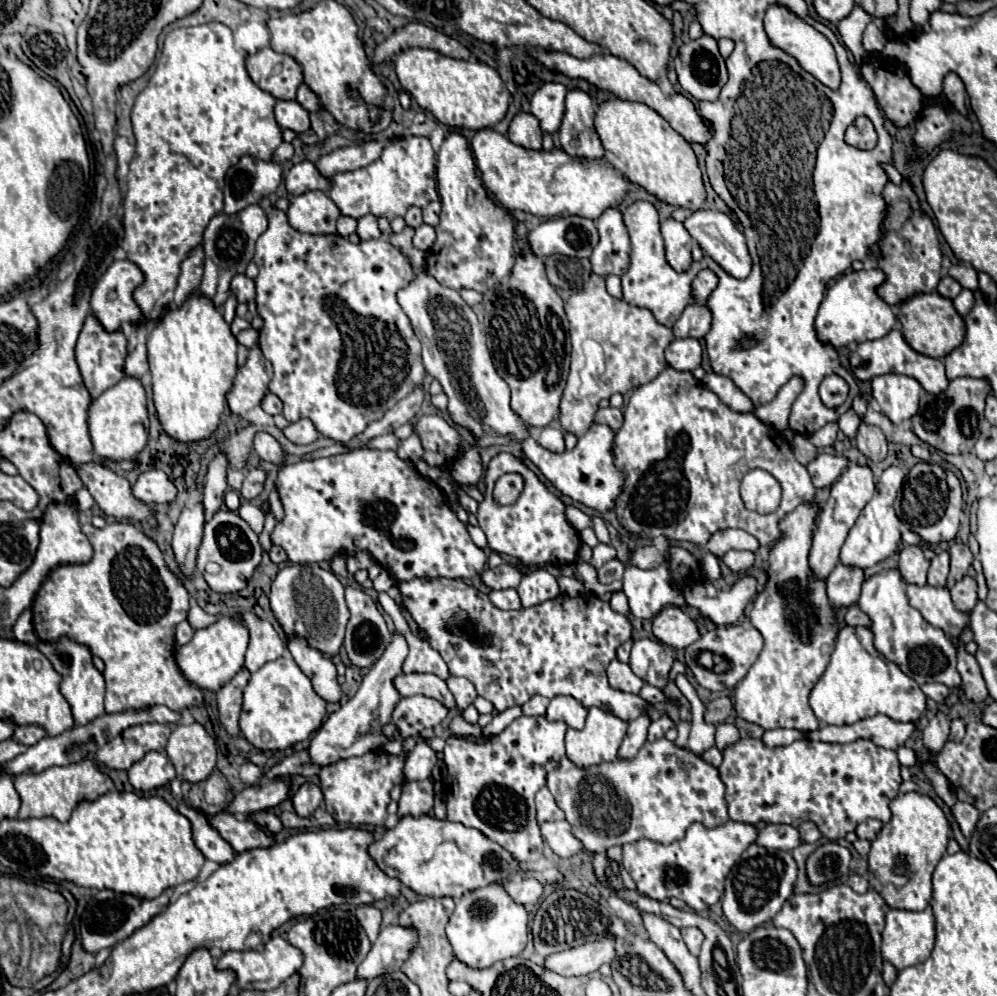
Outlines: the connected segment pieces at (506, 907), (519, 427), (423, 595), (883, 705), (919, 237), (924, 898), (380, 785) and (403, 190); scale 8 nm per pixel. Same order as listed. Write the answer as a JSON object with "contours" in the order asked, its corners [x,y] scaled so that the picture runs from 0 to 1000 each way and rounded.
{"contours":[[[[502,888],[465,898],[447,928],[447,940],[455,952],[455,960],[471,972],[491,972],[499,964],[520,960],[528,952],[530,936],[530,916],[518,908]]],[[[423,273],[407,289],[399,291],[399,305],[411,319],[415,335],[423,343],[423,363],[427,373],[441,384],[445,396],[449,398],[451,420],[475,440],[475,446],[471,446],[463,454],[461,462],[457,462],[457,466],[451,470],[457,484],[475,488],[485,474],[479,458],[481,450],[524,444],[534,438],[534,430],[526,426],[512,410],[512,390],[495,371],[491,353],[487,349],[487,337],[481,331],[477,315],[457,291],[439,285],[433,277]]],[[[417,580],[399,586],[401,592],[401,612],[407,612],[421,635],[425,635],[427,645],[441,655],[453,679],[465,679],[475,689],[479,699],[491,703],[499,715],[514,709],[524,709],[536,697],[554,701],[560,697],[574,699],[586,711],[606,711],[626,725],[638,723],[644,715],[654,715],[654,707],[638,697],[628,697],[616,693],[610,687],[608,671],[618,661],[618,651],[634,639],[634,627],[628,618],[616,614],[610,604],[604,604],[596,596],[572,600],[568,596],[558,598],[558,602],[548,602],[542,608],[524,612],[499,612],[491,600],[479,594],[475,588],[453,580]]],[[[847,629],[841,635],[832,667],[812,695],[812,711],[822,725],[847,729],[879,717],[889,717],[901,725],[921,725],[927,717],[927,695],[899,667],[887,663],[878,652],[876,642],[871,630]]],[[[891,181],[891,185],[887,187],[887,203],[891,205],[891,209],[887,225],[883,227],[885,239],[881,245],[883,259],[879,269],[889,275],[889,281],[887,285],[883,285],[883,289],[879,289],[879,293],[891,307],[897,309],[917,295],[939,291],[939,285],[943,283],[945,253],[939,239],[939,229],[935,221],[925,213],[911,181],[905,181],[905,185],[897,185]]],[[[911,795],[895,803],[895,821],[875,845],[871,886],[893,912],[927,914],[935,904],[935,876],[949,855],[953,827],[943,809],[929,797]]],[[[373,753],[365,759],[353,759],[349,763],[339,763],[321,773],[321,791],[325,797],[327,815],[339,827],[353,829],[385,829],[387,809],[391,805],[391,793],[395,787],[405,787],[405,757],[391,759],[385,753]]],[[[423,137],[397,139],[393,145],[389,145],[389,149],[385,149],[381,161],[355,173],[337,175],[329,197],[345,213],[345,217],[359,221],[373,215],[375,219],[387,219],[389,223],[393,223],[397,217],[405,217],[411,207],[423,209],[431,201],[439,201],[437,161],[431,141]]]]}

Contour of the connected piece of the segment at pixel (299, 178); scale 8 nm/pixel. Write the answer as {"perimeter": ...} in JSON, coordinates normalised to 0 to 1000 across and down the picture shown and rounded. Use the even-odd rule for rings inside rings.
{"perimeter":[[[301,163],[301,165],[295,165],[287,177],[285,177],[285,187],[287,191],[293,195],[293,197],[299,197],[299,195],[305,195],[305,193],[311,193],[311,191],[329,191],[331,187],[331,181],[323,179],[321,173],[317,171],[317,167],[313,163]]]}

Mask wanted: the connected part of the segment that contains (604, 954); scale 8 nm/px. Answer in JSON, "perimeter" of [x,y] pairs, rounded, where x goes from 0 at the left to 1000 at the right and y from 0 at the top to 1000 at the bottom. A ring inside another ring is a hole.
{"perimeter":[[[610,938],[608,942],[602,942],[598,946],[590,946],[580,952],[552,958],[546,968],[548,972],[564,980],[584,980],[598,976],[606,966],[614,966],[616,960],[616,944],[614,938]]]}

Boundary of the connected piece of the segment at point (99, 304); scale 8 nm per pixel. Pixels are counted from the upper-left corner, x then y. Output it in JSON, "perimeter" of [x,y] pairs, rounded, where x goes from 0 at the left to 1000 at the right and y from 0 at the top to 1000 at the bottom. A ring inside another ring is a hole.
{"perimeter":[[[116,261],[96,283],[94,291],[92,291],[92,297],[90,297],[90,309],[92,309],[92,315],[100,321],[100,325],[104,325],[104,331],[106,333],[114,333],[118,331],[124,323],[130,323],[130,325],[150,325],[150,323],[156,323],[158,319],[144,319],[140,307],[134,303],[134,297],[132,293],[144,283],[144,277],[142,273],[138,271],[136,265],[132,265],[130,261]]]}

